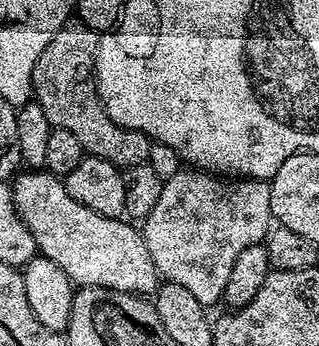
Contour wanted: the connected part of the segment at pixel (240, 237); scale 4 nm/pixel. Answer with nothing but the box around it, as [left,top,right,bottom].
[141,170,272,306]

